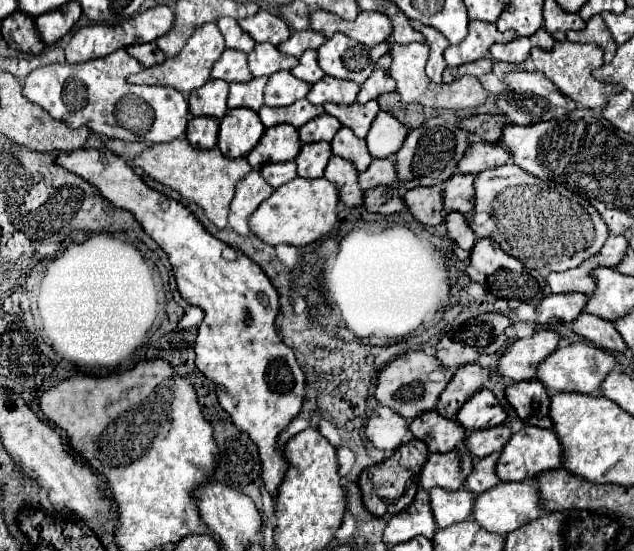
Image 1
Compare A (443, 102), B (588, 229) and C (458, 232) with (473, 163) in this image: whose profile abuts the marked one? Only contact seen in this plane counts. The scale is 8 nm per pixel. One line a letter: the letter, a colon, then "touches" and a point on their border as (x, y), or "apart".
A: apart
B: touches (493, 168)
C: apart

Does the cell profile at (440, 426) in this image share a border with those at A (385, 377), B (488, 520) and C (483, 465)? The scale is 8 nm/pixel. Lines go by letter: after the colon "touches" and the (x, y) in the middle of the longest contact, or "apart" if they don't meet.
A: touches (422, 413)
B: apart
C: apart

